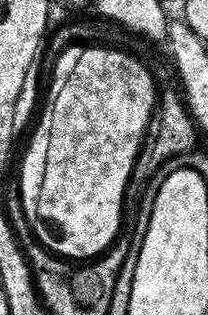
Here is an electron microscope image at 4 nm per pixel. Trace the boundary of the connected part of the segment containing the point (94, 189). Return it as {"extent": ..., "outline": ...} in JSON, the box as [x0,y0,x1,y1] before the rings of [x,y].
{"extent":[18,44,158,260],"outline":[[[88,44],[68,46],[54,59],[56,66],[52,70],[52,87],[49,88],[48,107],[40,114],[40,123],[36,126],[36,131],[32,134],[32,139],[28,142],[28,147],[24,150],[24,159],[20,162],[20,183],[18,189],[22,196],[22,204],[26,212],[26,220],[34,228],[41,226],[46,228],[50,223],[54,224],[60,235],[57,238],[47,239],[46,245],[53,254],[60,255],[61,258],[69,260],[95,259],[103,255],[105,251],[115,242],[117,234],[122,230],[122,215],[124,212],[124,187],[128,177],[132,174],[132,161],[135,159],[146,135],[150,130],[150,123],[154,118],[154,111],[158,106],[158,95],[156,84],[152,81],[151,69],[139,57],[131,53],[123,54],[123,49],[113,48],[107,44]]]}

